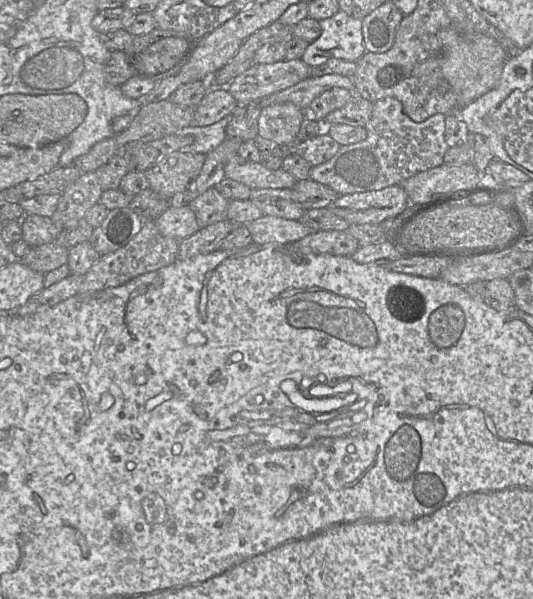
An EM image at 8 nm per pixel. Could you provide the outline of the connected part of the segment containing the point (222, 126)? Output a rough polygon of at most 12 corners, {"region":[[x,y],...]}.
{"region":[[230,116],[205,127],[189,125],[194,143],[180,151],[209,154],[225,140]]}

